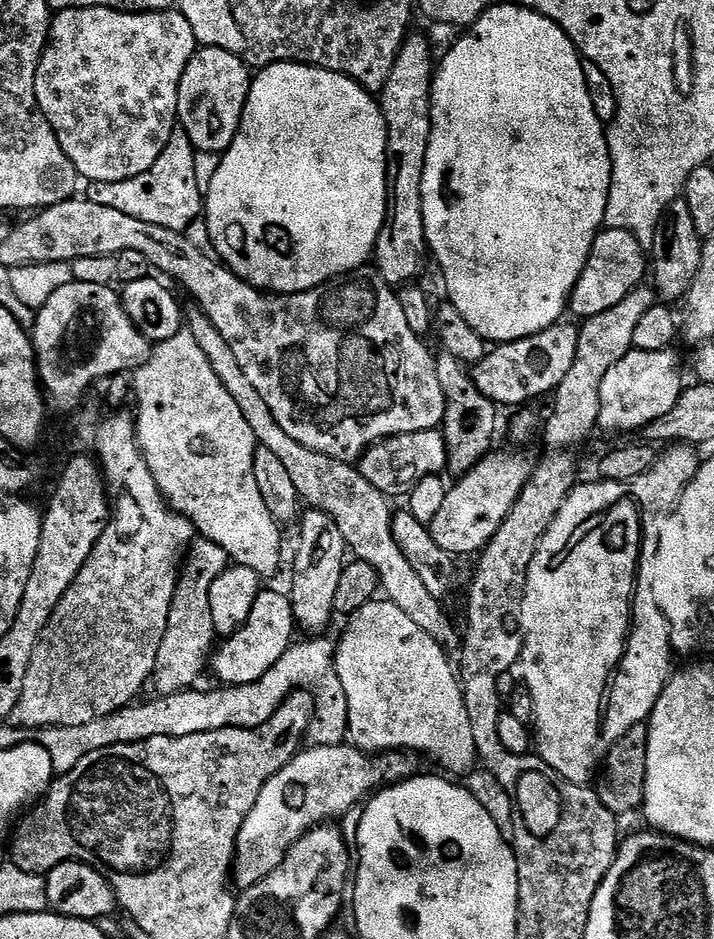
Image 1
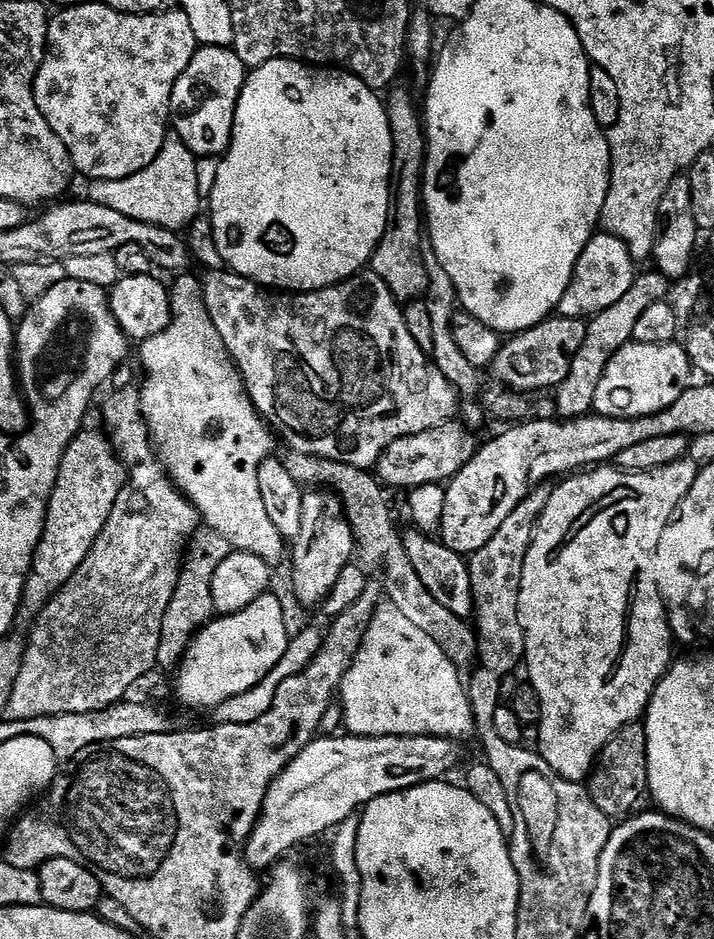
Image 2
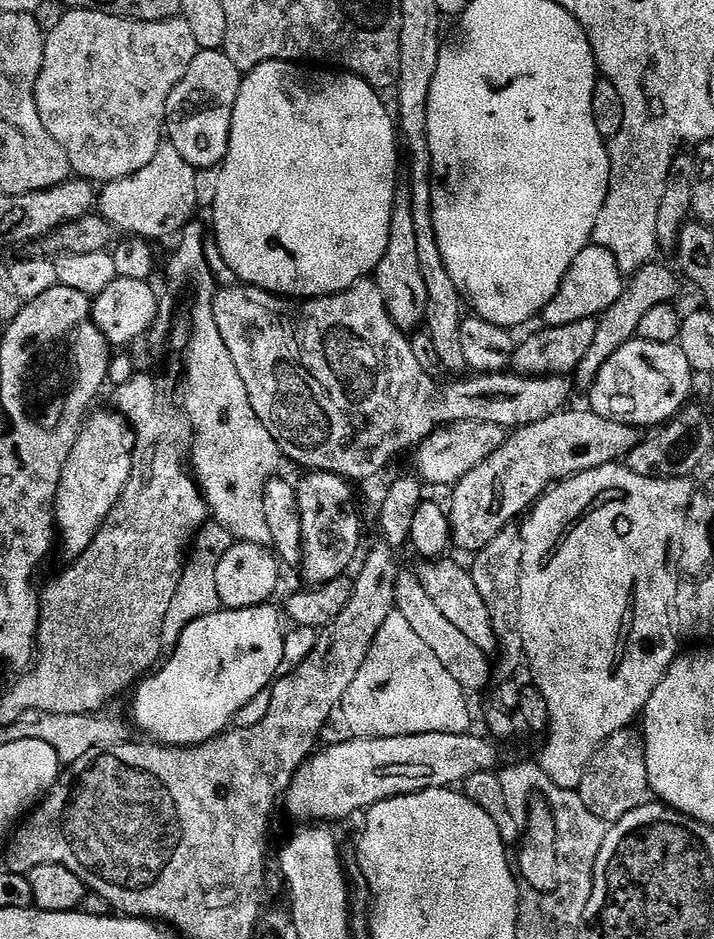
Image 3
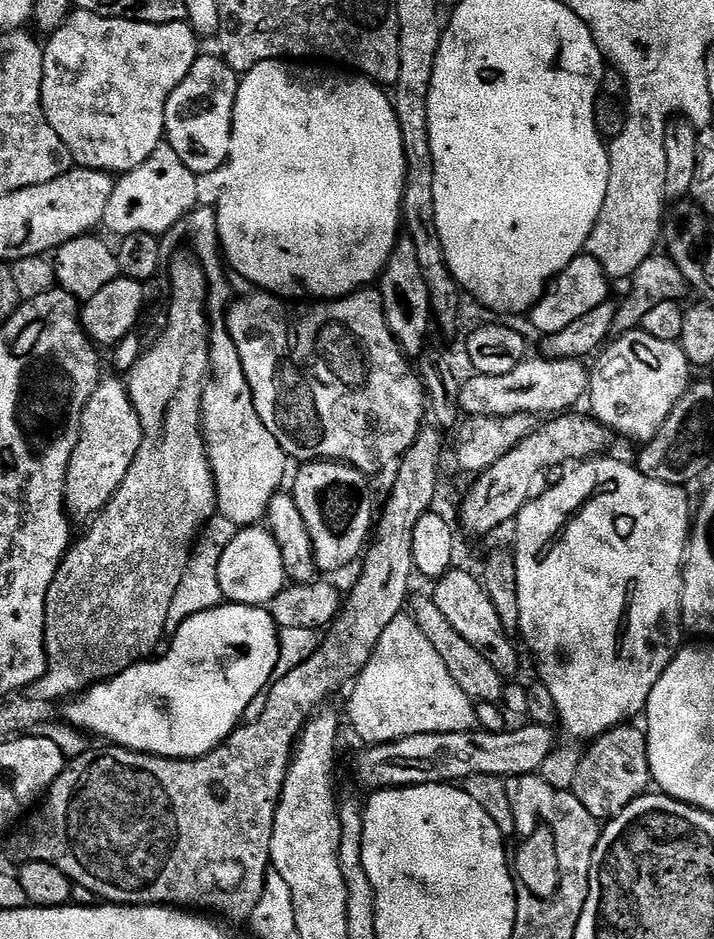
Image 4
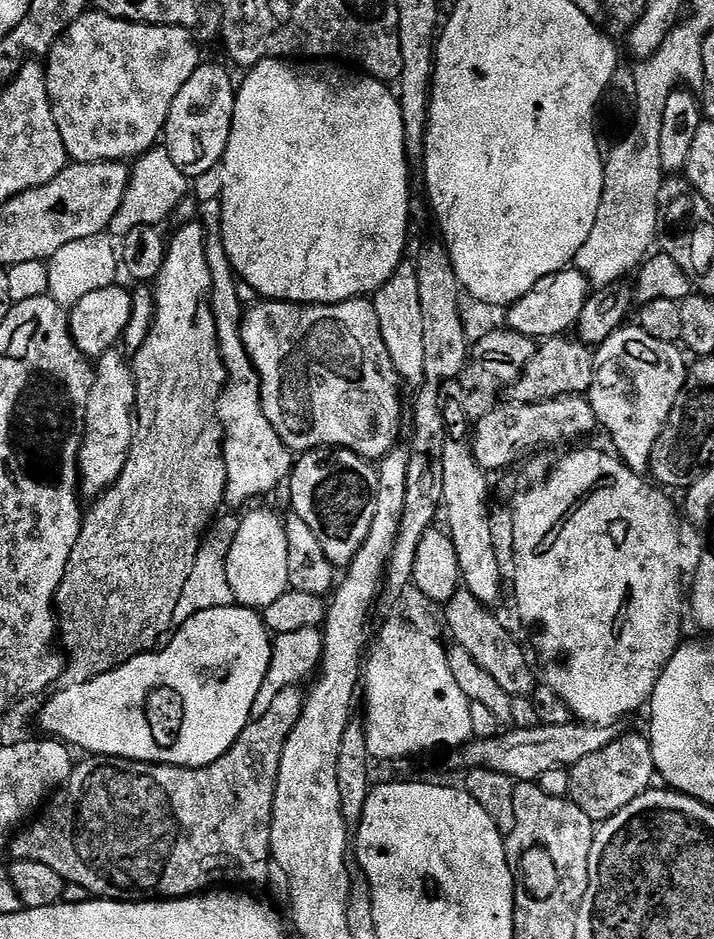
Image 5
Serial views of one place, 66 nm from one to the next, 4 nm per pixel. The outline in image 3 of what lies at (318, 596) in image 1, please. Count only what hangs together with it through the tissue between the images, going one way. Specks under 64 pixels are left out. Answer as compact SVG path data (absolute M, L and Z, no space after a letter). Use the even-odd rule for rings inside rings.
M309 471L304 481L296 484L298 510L302 518L302 573L304 584L319 586L334 582L345 575L352 563L355 565L356 551L360 548L360 508L356 505L356 492L343 476L333 472Z

